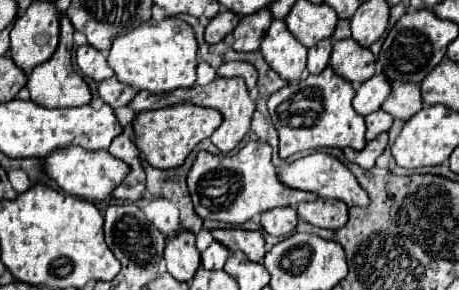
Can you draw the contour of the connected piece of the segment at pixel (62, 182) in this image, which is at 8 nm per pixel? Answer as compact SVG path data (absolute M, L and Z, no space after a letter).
M67 146L65 150L53 150L53 154L47 154L43 158L43 170L51 180L57 182L57 186L63 192L71 196L79 196L85 200L107 200L117 182L121 182L127 176L129 166L113 158L107 150L91 152L81 150L79 146Z

